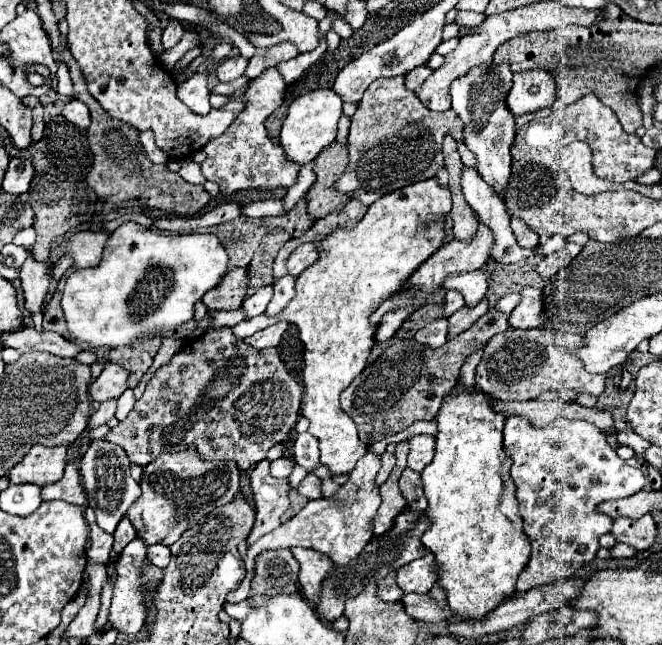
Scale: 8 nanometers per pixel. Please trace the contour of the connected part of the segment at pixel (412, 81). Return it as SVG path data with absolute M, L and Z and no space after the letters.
M421 65L421 67L417 67L417 69L413 69L413 71L409 71L407 75L405 75L405 87L407 89L415 89L415 87L419 87L419 85L423 85L423 81L431 75L433 71L429 69L429 67L425 67L425 65Z

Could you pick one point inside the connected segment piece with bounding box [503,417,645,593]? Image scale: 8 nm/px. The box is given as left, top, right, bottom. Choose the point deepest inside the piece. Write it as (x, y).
(562, 473)

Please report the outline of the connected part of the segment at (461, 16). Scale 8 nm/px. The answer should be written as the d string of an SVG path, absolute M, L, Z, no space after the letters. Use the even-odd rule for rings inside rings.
M459 11L457 13L457 23L459 25L465 25L465 27L477 27L477 25L481 25L483 23L483 19L485 19L487 15L485 13L467 13L467 11Z

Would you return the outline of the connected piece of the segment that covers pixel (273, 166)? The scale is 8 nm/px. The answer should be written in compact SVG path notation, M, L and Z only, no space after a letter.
M275 67L263 71L253 85L245 91L247 105L235 123L217 139L211 139L203 149L207 159L201 163L201 173L207 181L219 185L223 195L231 195L241 189L259 189L269 191L277 187L291 187L297 179L299 165L285 159L285 153L279 145L273 145L265 131L265 119L283 103L285 81Z

